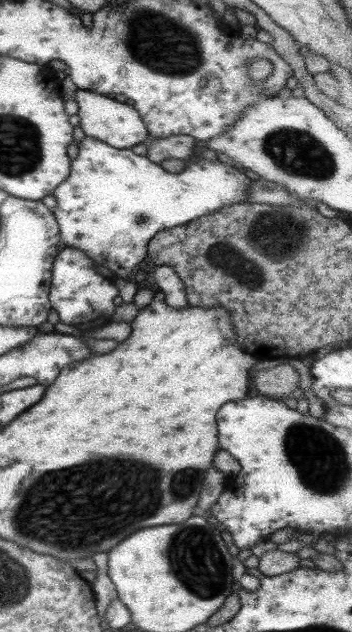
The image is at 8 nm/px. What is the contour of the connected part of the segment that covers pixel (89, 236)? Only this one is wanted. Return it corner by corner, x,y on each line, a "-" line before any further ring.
86,136
78,146
78,156
71,161
70,175
53,191
53,195
57,199
57,206
54,209
54,215
59,225
59,234
62,242
62,247
78,248
82,250
96,265
105,266
105,268
125,268
125,270
133,270
139,262
145,260
148,256
148,244
151,238
155,236
157,231
170,229
173,227
187,224
192,220
201,218
207,214
213,214
222,208
231,206
232,204
245,203
250,195
250,188
252,188
252,181
247,172
239,170
239,167
234,165
226,165
223,162
217,162
212,160
199,160
195,164
189,164
183,172
179,174
173,174
167,172
160,164
155,164
152,160
149,160
146,156
141,156
133,153
131,149
118,149
113,148
109,144
105,144
101,140

